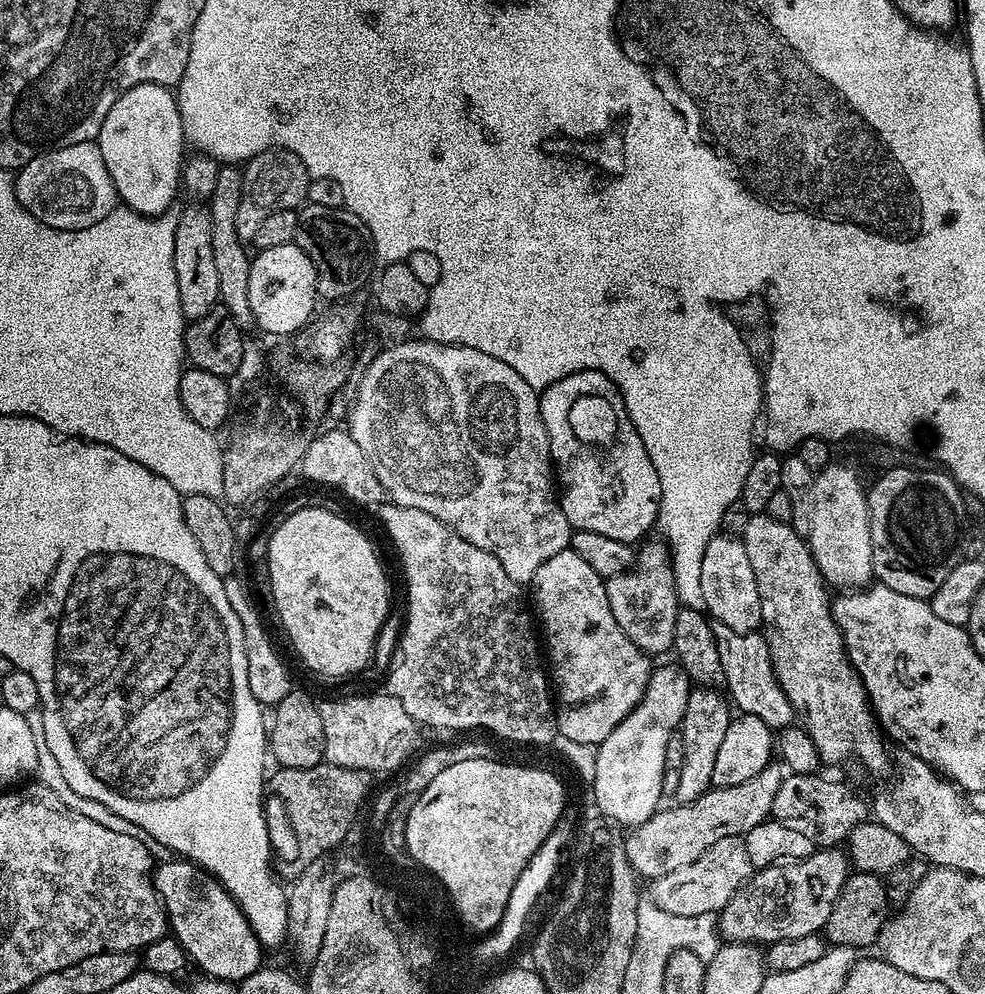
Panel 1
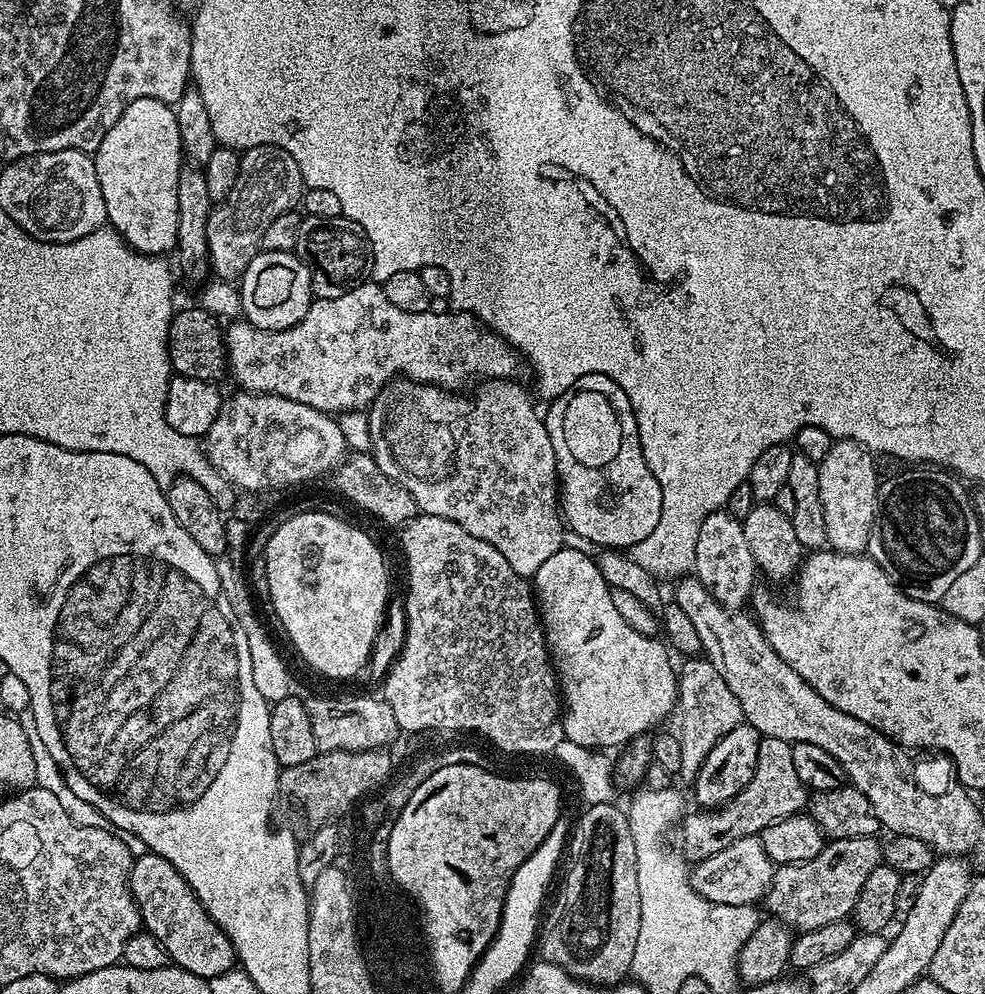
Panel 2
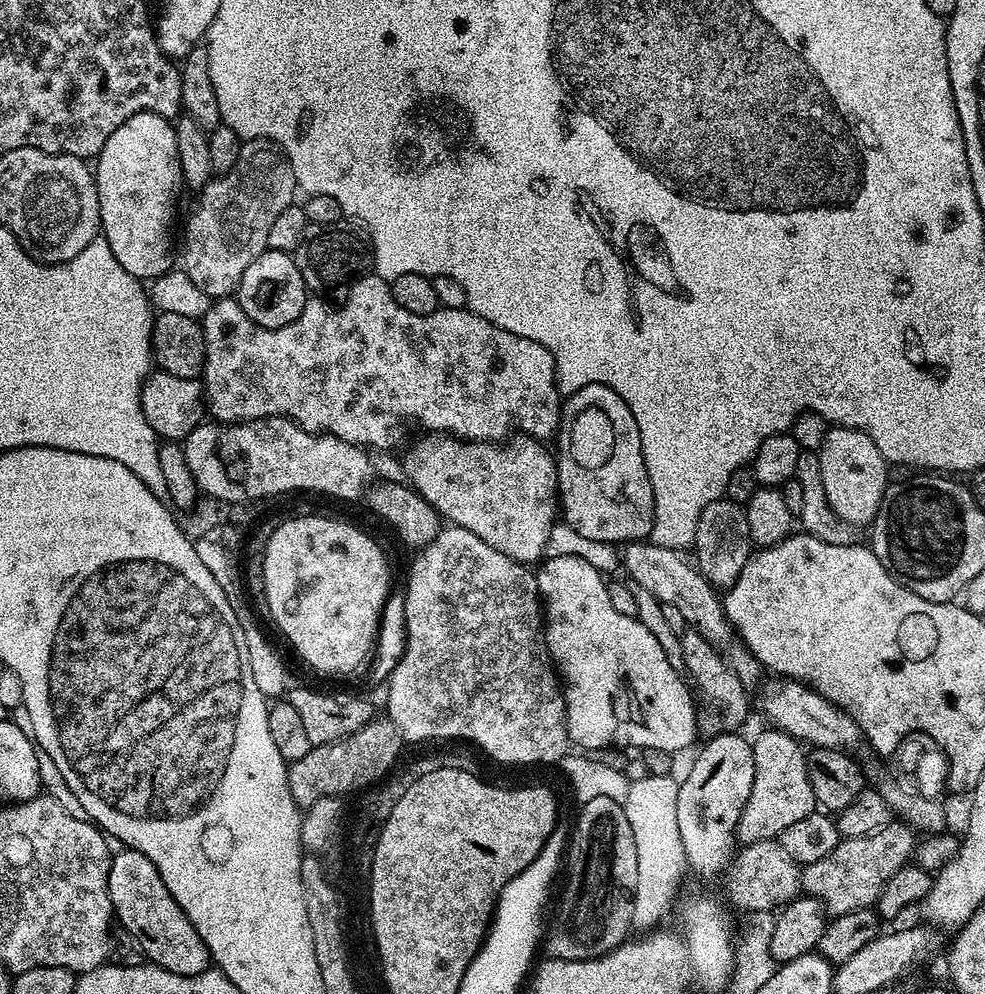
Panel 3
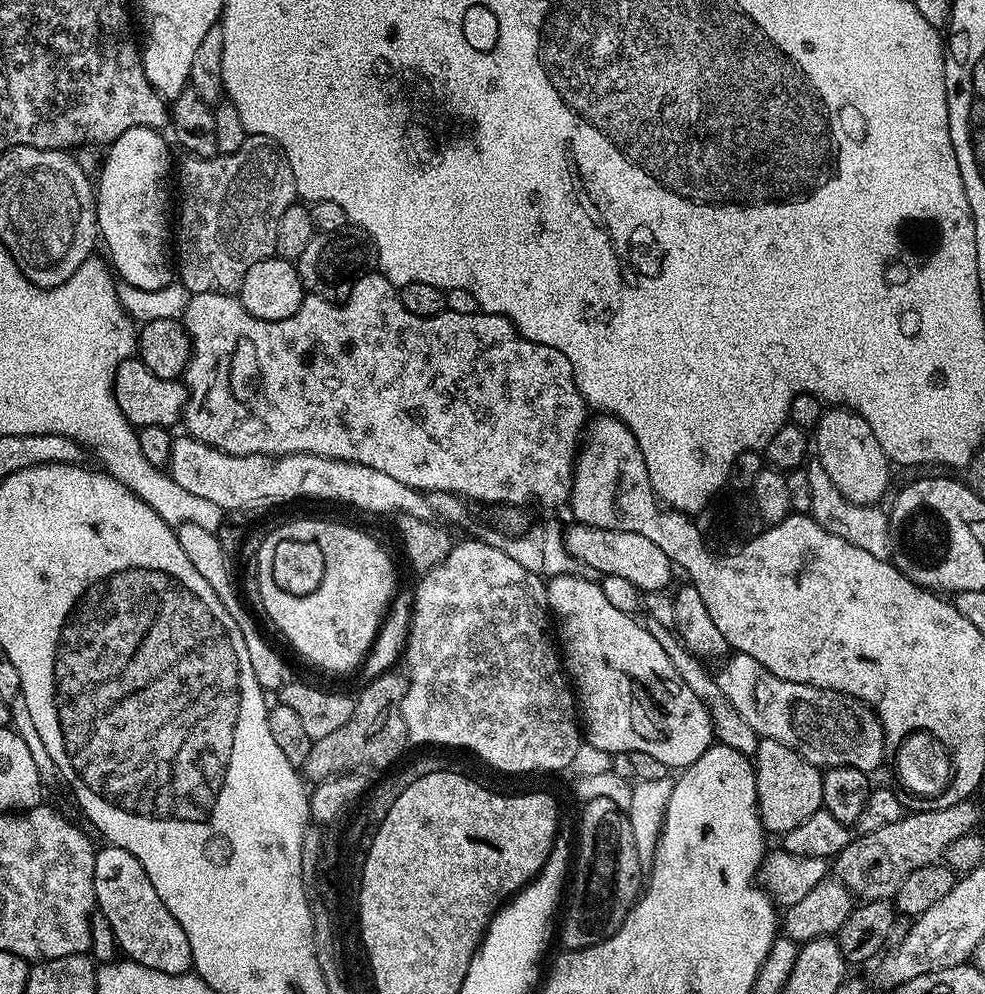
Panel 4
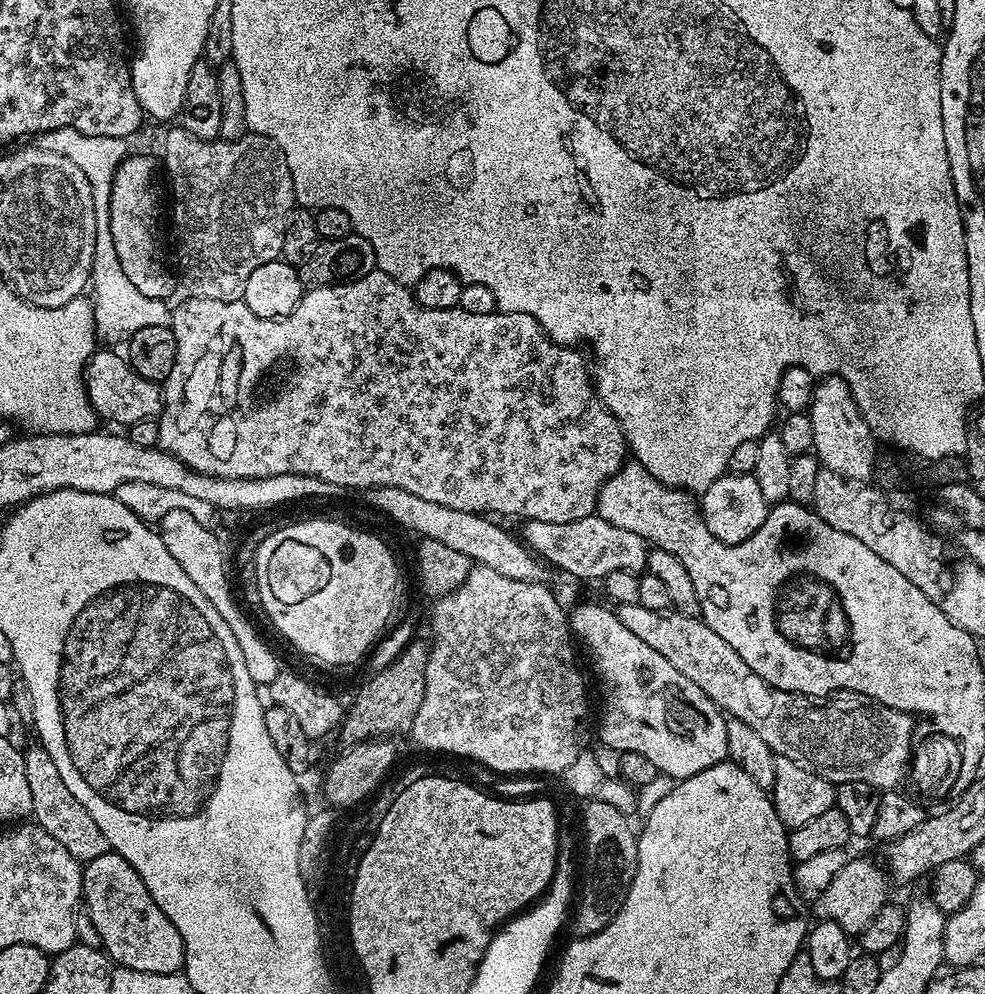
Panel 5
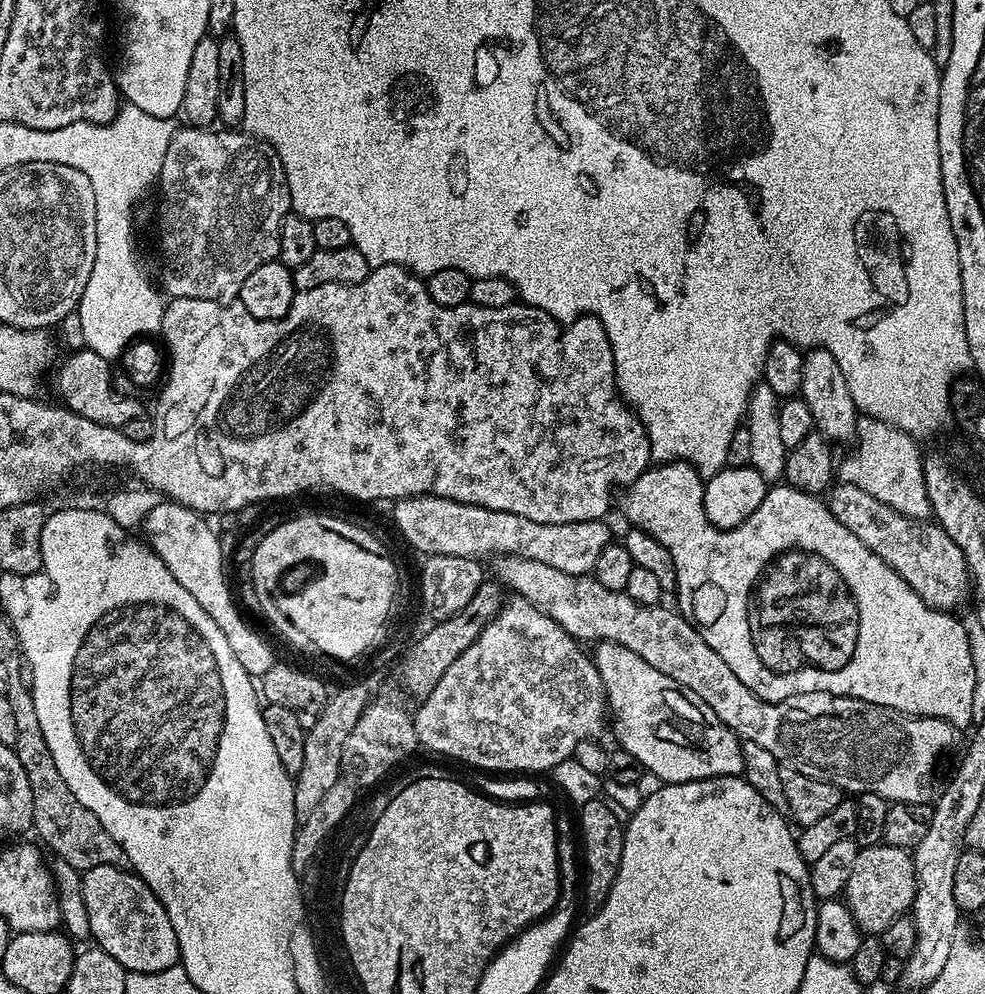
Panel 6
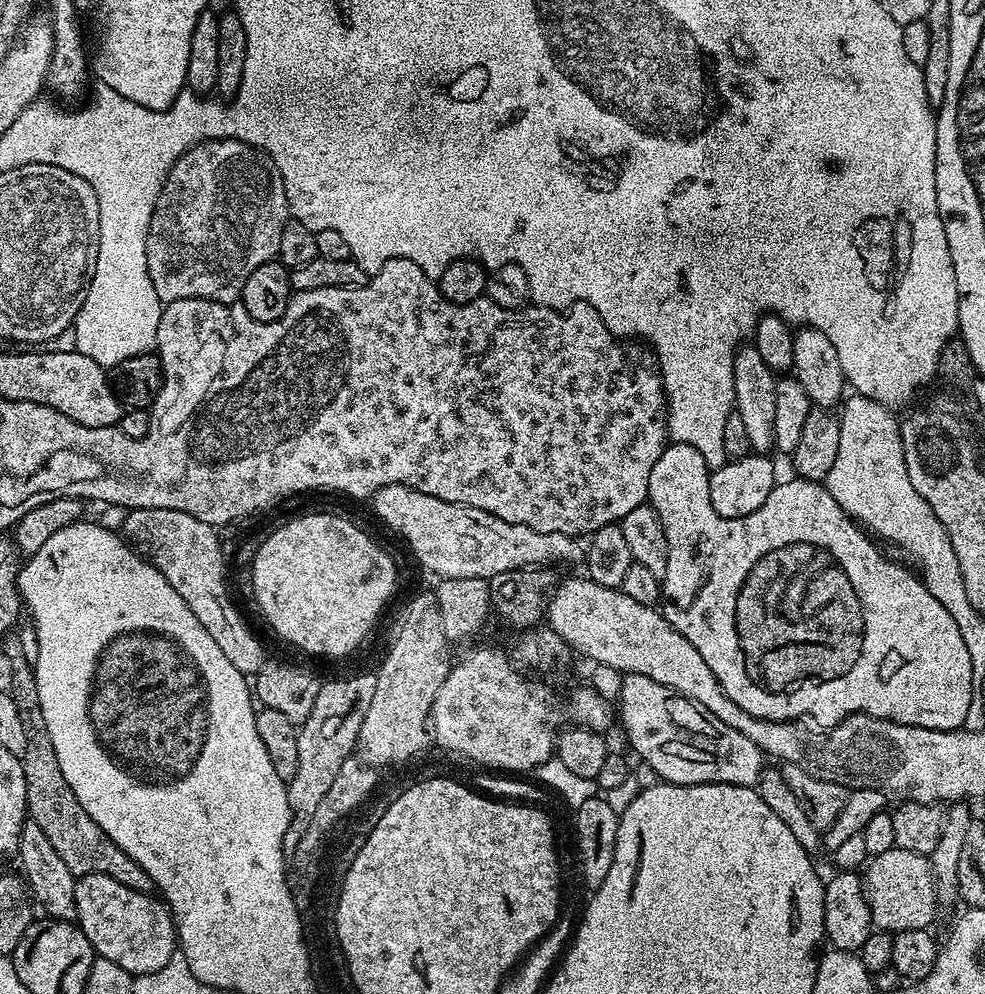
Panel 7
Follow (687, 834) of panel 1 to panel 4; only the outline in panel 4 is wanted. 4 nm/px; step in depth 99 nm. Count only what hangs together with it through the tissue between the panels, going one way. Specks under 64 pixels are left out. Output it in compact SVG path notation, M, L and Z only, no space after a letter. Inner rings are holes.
M761 739L756 768L756 803L760 806L760 821L764 824L765 833L783 834L794 830L794 826L806 822L810 814L823 809L821 769L806 762L806 758L790 750L790 746Z

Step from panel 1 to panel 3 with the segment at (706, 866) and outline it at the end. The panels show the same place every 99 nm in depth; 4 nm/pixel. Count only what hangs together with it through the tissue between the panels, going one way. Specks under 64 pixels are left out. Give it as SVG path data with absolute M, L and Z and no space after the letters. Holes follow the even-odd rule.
M777 839L741 847L729 864L724 879L731 902L747 913L773 911L796 898L801 891L801 867L786 854Z

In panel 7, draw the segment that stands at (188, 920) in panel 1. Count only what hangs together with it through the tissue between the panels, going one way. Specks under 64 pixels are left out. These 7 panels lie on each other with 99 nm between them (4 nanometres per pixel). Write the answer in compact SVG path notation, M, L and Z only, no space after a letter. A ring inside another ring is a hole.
M86 874L77 879L74 920L92 943L97 957L118 962L133 977L162 970L178 952L176 925L167 907L155 895L122 886L122 882L106 874Z

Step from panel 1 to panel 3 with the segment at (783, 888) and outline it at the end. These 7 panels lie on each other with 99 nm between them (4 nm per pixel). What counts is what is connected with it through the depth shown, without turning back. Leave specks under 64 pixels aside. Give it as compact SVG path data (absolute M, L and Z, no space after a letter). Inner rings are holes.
M893 822L874 834L850 836L841 839L840 845L826 858L803 865L800 887L809 896L819 900L829 917L872 908L880 899L882 890L898 874L898 870L913 859L918 836L903 822Z

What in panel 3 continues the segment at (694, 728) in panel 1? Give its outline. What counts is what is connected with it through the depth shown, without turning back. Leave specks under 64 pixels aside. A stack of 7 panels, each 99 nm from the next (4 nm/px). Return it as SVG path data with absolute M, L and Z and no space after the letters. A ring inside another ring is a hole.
M688 630L681 635L683 671L698 697L696 723L705 737L720 736L724 732L736 732L739 724L748 716L749 689L738 678L738 674L728 665L727 659L713 644L706 642L702 634Z

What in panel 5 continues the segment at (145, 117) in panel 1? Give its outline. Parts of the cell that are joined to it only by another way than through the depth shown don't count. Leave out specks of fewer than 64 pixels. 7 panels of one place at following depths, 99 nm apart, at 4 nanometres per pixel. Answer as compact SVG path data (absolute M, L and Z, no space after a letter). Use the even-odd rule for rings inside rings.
M130 154L116 168L110 194L110 234L114 238L116 262L130 278L130 282L138 289L138 294L146 294L146 298L158 298L171 301L171 296L178 288L178 280L168 269L164 261L164 232L160 229L160 215L165 215L166 200L160 197L162 188L162 168L152 156L136 156Z

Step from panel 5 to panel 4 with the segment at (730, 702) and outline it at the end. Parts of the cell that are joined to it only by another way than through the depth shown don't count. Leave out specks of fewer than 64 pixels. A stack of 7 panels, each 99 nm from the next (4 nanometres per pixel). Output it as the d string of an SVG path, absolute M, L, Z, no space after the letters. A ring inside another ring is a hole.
M733 651L719 668L715 678L718 686L722 686L722 694L726 694L726 698L734 702L734 710L754 726L757 736L790 746L790 750L802 754L806 762L821 770L854 766L854 770L872 774L886 760L882 722L876 717L876 711L858 698L778 678L745 652Z

